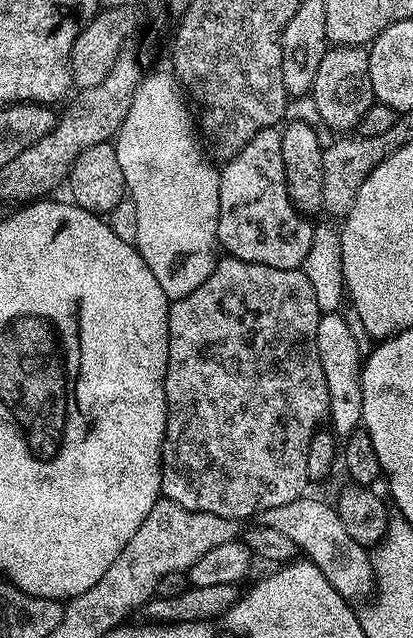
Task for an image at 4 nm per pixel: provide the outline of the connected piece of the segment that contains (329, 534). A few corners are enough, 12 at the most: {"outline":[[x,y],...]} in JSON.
{"outline":[[330,503],[261,511],[350,604],[374,597],[370,551]]}

